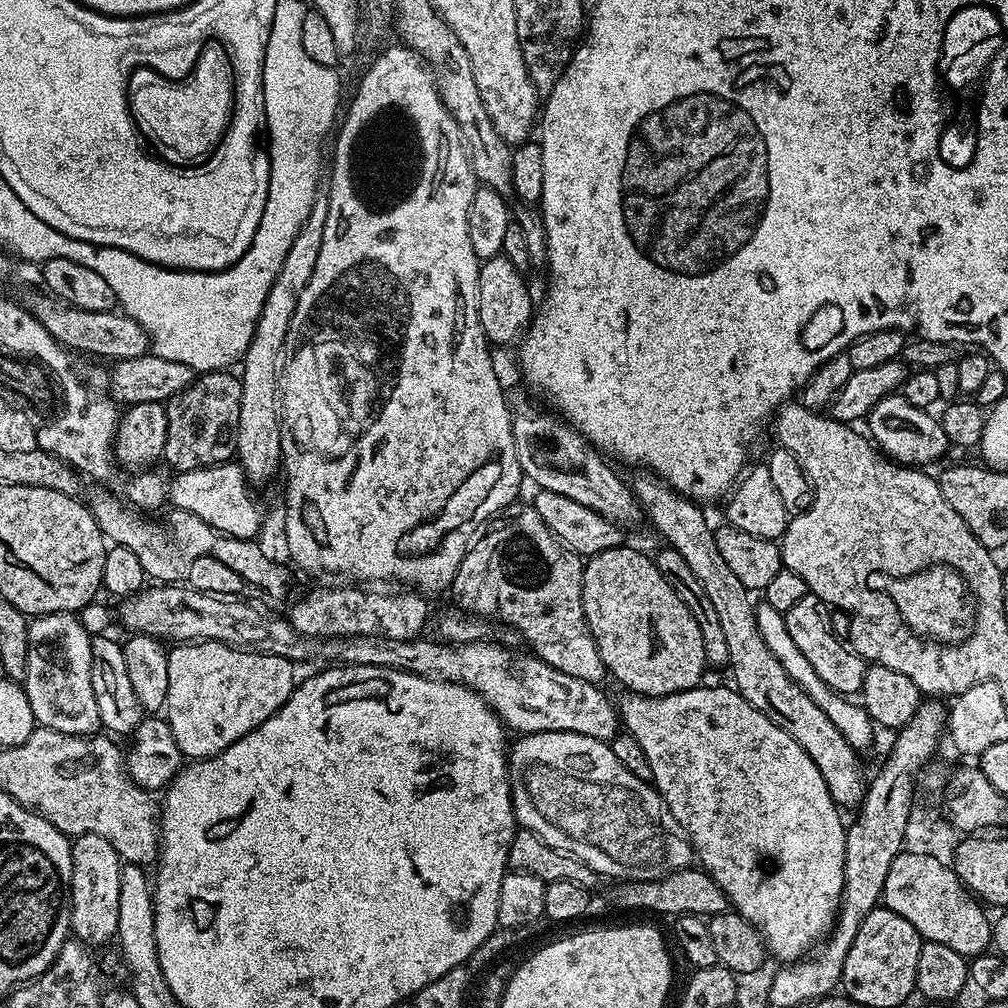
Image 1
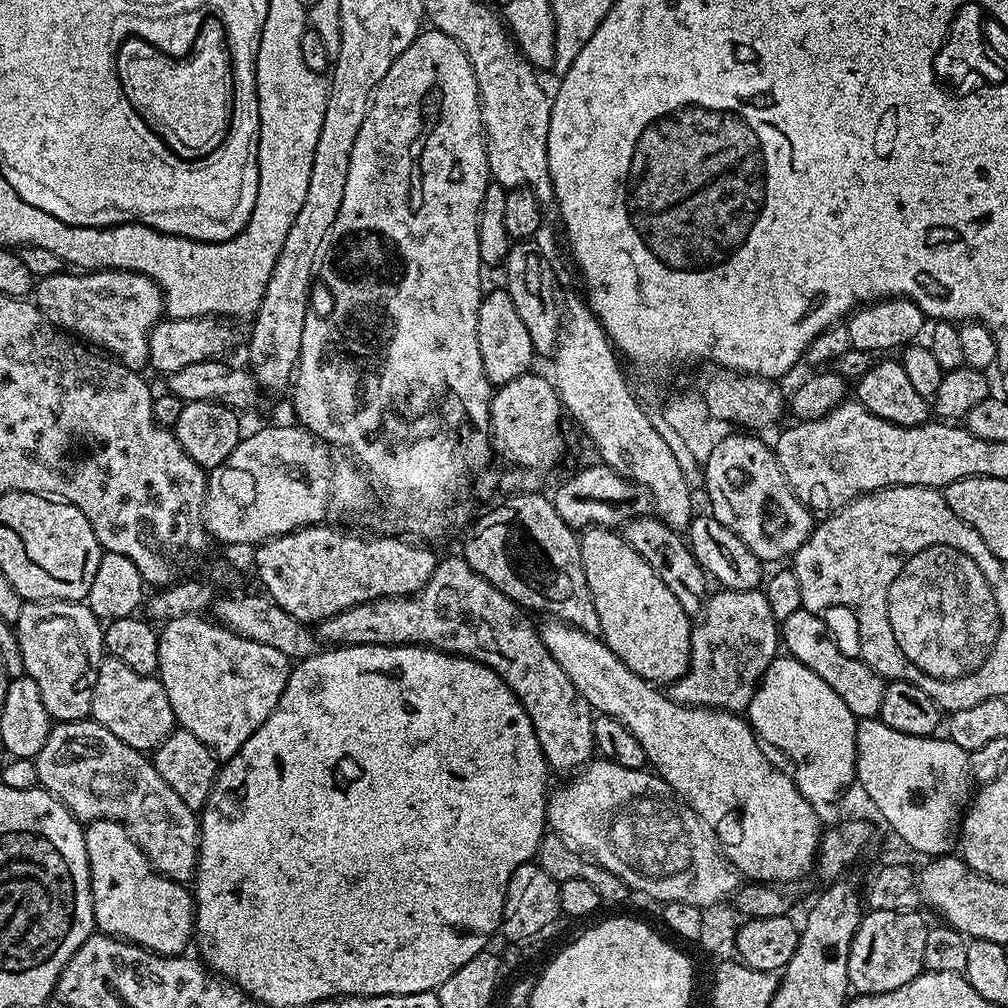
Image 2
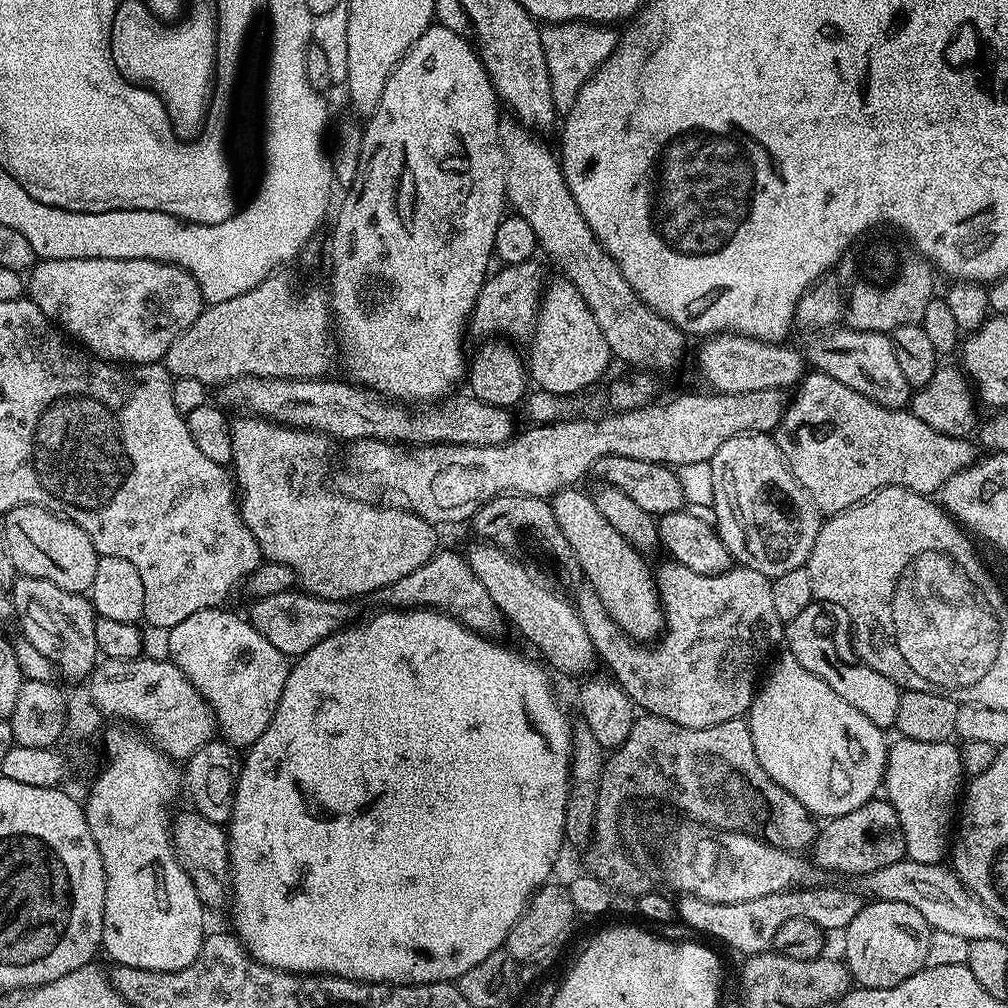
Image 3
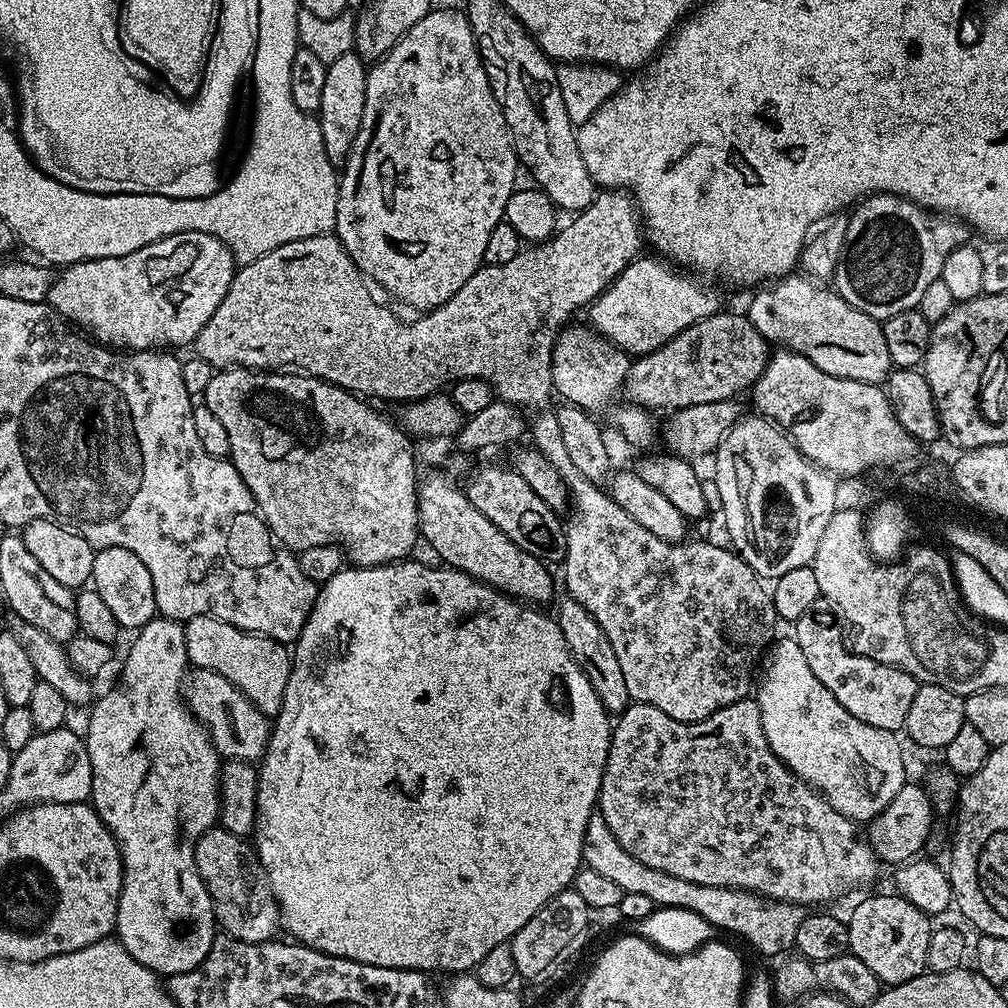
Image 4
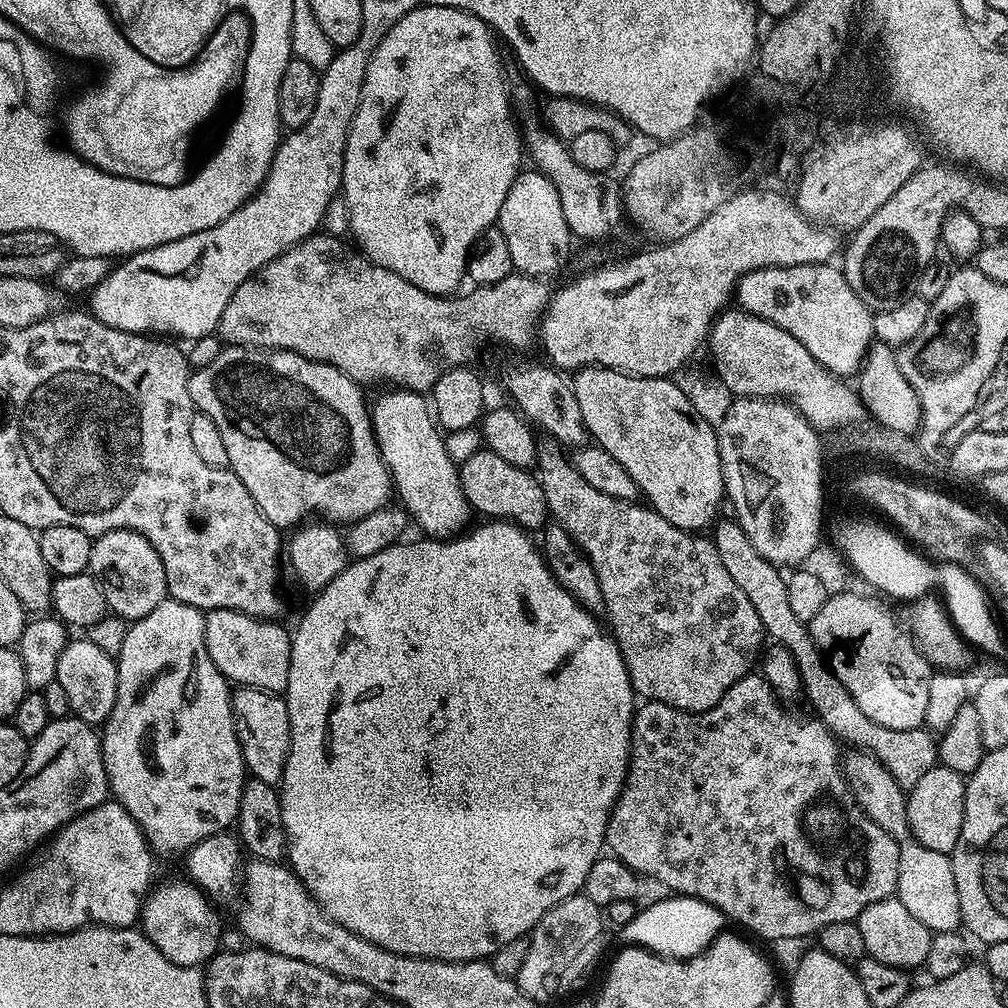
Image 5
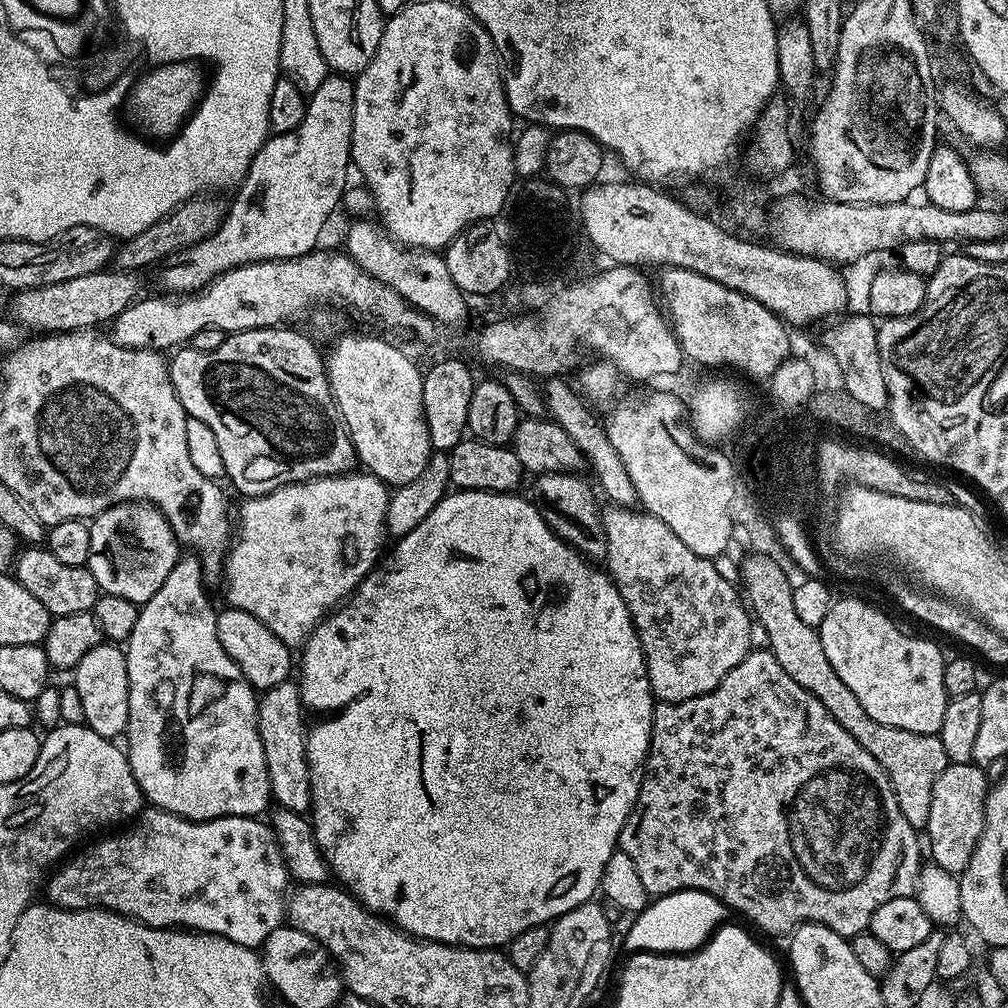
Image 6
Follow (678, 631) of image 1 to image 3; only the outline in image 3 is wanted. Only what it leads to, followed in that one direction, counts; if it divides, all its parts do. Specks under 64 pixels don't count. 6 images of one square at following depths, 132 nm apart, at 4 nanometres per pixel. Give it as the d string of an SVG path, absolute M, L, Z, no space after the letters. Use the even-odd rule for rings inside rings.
M576 486L564 488L551 497L558 530L566 534L566 542L570 542L574 550L583 579L592 583L589 584L591 591L602 598L614 622L618 622L623 632L637 642L655 641L666 625L653 569L648 569L644 561L647 559L622 534L618 534L618 530L614 530L606 518L602 518L602 510L598 510L595 499L580 490Z

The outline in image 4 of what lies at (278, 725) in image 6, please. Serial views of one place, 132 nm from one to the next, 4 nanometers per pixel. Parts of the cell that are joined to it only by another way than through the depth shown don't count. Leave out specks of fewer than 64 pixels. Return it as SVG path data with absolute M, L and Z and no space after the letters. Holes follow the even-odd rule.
M193 667L187 673L182 695L184 703L206 729L209 740L221 757L249 762L263 757L272 736L272 724L269 717L264 716L262 710L258 710L242 690L238 690L238 686L234 686L234 682L226 682L226 678L214 670Z

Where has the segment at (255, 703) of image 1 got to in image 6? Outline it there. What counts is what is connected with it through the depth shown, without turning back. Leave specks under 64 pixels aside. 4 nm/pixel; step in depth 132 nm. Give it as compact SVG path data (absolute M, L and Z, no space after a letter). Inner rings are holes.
M225 607L223 611L216 618L218 642L222 642L222 650L230 654L238 670L242 670L242 674L250 681L253 688L267 690L278 686L293 675L293 649L284 644L282 638L278 638L278 634L270 634L270 630L266 630L266 626L262 626L262 622L254 618L254 614L246 614L246 610Z

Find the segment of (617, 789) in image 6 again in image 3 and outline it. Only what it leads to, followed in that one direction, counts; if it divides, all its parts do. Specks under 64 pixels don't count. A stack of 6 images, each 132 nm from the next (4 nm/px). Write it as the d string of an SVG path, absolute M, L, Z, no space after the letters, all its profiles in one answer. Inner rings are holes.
M410 608L407 610L387 610L380 612L365 628L352 628L349 632L337 630L314 646L289 667L286 678L286 690L282 690L282 698L278 702L278 710L266 726L262 738L247 749L240 769L240 781L236 787L236 797L232 807L232 818L226 825L228 834L228 862L230 865L230 908L232 904L232 924L234 935L249 957L265 964L267 968L275 968L277 972L294 972L297 974L323 974L338 976L341 980L358 980L369 984L394 984L397 986L413 986L417 984L438 984L456 982L466 970L474 970L478 962L490 958L490 954L501 951L507 945L508 932L518 922L518 918L528 907L532 893L549 883L552 867L560 856L560 847L565 847L564 827L566 826L566 808L568 806L568 789L572 779L572 734L573 721L568 721L562 705L556 701L556 692L548 681L549 669L543 663L535 664L524 656L515 656L510 649L499 650L490 647L491 641L472 632L469 628L452 619L445 612L430 608Z

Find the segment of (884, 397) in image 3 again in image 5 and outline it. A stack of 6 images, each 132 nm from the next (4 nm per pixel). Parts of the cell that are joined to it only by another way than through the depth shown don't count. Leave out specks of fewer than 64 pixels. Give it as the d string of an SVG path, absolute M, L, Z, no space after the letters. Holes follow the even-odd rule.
M831 263L763 268L746 274L736 283L734 300L751 316L782 326L786 334L794 334L813 358L837 378L855 377L864 355L874 343L873 313L850 290L843 271Z

